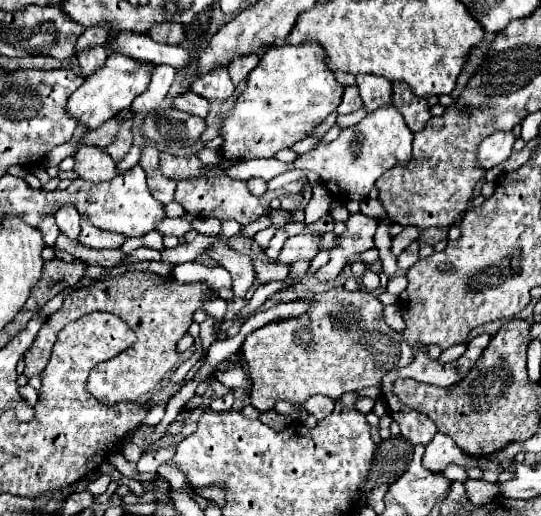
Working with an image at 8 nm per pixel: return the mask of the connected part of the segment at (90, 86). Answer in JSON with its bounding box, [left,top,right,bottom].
[66,52,154,130]

